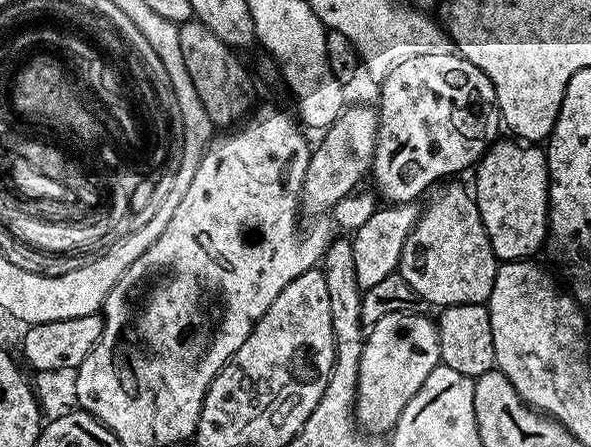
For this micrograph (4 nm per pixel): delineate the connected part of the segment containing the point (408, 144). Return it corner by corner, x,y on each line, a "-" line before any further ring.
458,52
449,55
417,55
417,59
408,59
406,63
400,63
378,89
379,134
371,173
373,181
375,177
374,188
382,200
384,197
384,202
392,205
418,202
418,197
434,181
442,182
454,178
451,176
462,169
470,170
488,148
500,140
501,114
493,83
485,71
473,67
473,63
460,57

